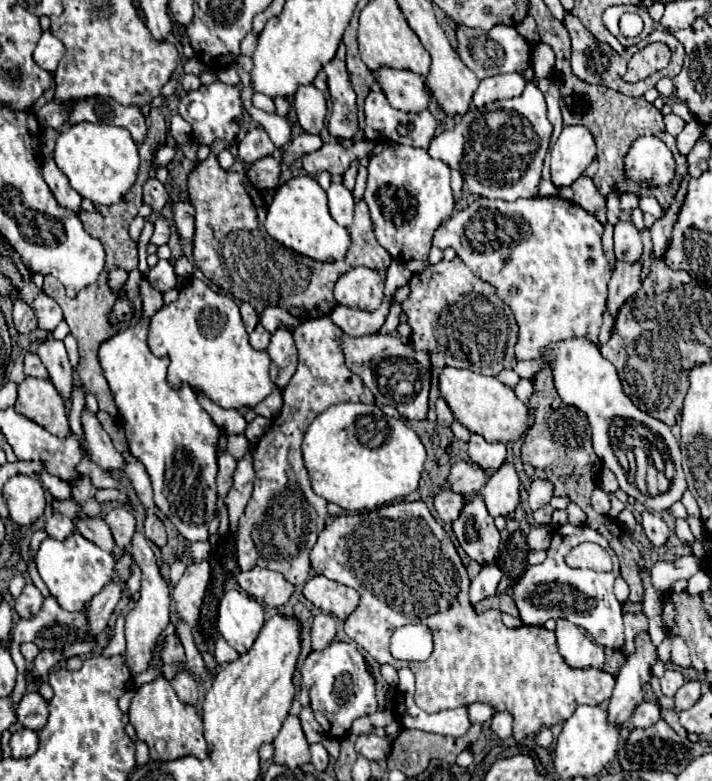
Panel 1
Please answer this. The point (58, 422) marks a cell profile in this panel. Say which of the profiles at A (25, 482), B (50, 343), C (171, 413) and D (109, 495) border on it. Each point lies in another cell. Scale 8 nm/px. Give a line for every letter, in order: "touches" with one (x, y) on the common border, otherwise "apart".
A: apart
B: touches (57, 390)
C: apart
D: apart

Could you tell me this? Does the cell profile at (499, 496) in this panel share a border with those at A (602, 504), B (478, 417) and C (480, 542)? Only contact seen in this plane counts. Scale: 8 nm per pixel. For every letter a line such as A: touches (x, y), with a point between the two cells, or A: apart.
A: apart
B: apart
C: touches (486, 506)

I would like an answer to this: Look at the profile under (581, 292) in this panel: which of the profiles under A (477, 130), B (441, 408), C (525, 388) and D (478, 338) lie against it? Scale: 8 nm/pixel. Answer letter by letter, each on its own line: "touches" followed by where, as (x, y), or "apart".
A: touches (504, 199)
B: apart
C: apart
D: touches (498, 297)

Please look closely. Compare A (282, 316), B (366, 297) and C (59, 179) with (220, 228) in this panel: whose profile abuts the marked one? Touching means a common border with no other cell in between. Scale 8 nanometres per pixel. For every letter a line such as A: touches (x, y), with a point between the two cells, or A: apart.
A: touches (286, 311)
B: touches (349, 271)
C: apart

